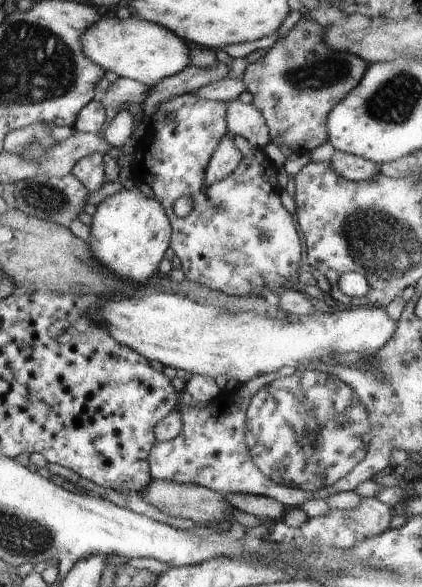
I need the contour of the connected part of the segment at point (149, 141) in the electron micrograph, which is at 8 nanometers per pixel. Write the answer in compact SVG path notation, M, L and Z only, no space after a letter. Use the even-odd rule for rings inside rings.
M194 92L163 101L149 117L148 128L135 147L134 162L130 166L132 178L138 183L149 185L155 199L163 205L172 227L169 247L174 251L176 263L189 281L230 296L257 295L276 300L281 297L281 293L292 290L292 285L299 281L300 266L308 264L305 241L297 223L297 215L291 215L281 204L277 165L262 149L251 145L247 139L232 135L235 147L242 153L237 169L222 180L205 185L205 170L211 156L219 147L221 138L229 133L225 117L226 103L227 101L199 99L199 95ZM179 197L191 197L195 203L195 209L187 217L179 218L173 213L173 203Z

